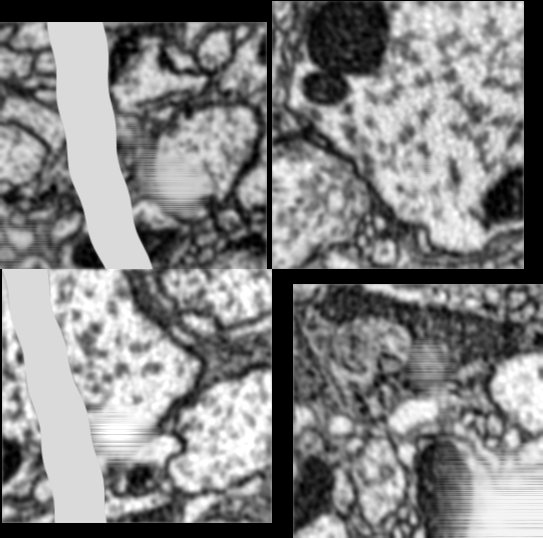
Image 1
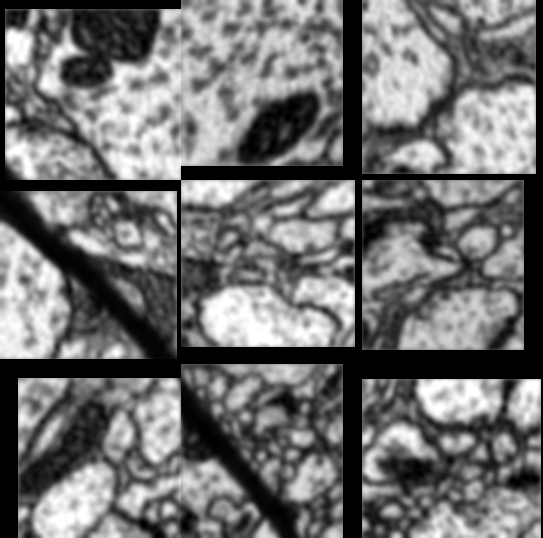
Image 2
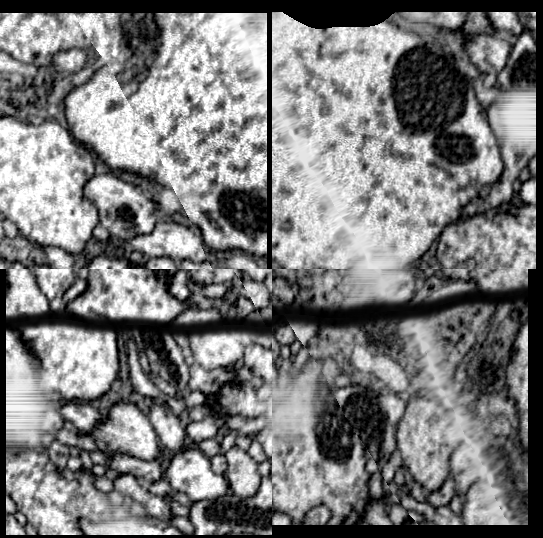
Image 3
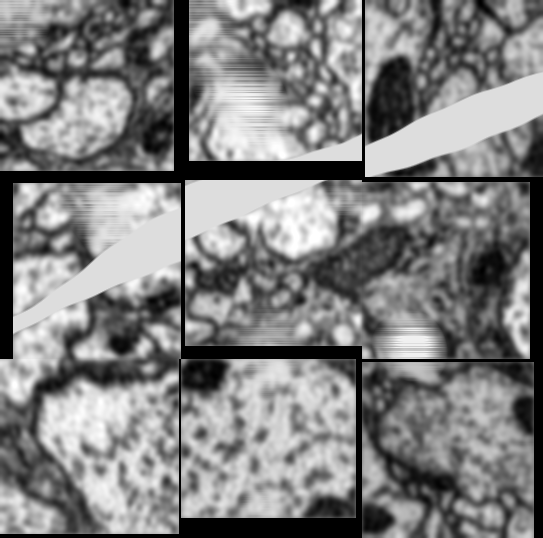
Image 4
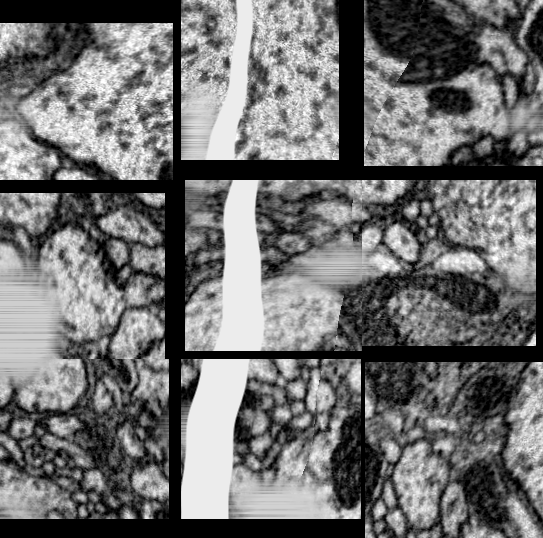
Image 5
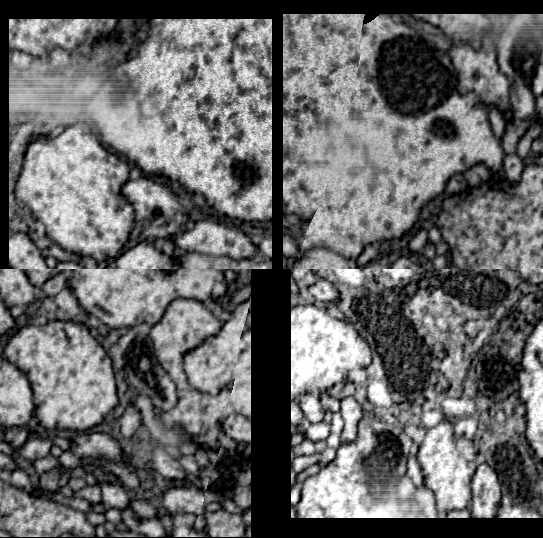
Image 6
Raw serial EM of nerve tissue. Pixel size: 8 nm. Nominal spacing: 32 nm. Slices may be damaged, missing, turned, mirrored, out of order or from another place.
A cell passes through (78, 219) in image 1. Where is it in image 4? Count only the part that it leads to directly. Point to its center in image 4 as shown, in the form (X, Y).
(205, 30)

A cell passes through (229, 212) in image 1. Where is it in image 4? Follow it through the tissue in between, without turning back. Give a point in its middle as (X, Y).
(55, 64)

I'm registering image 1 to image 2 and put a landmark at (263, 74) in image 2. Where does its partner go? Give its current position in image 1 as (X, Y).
(512, 139)

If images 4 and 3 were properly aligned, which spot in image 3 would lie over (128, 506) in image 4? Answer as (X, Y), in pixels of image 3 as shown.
(185, 94)

